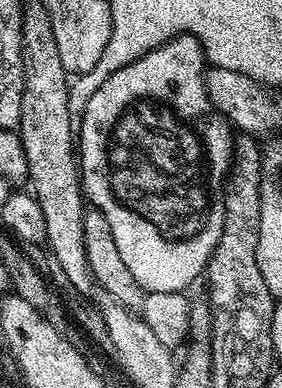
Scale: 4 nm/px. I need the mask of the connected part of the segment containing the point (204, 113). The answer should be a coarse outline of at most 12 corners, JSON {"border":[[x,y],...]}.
{"border":[[181,40],[108,76],[82,190],[145,293],[187,292],[224,224]]}

